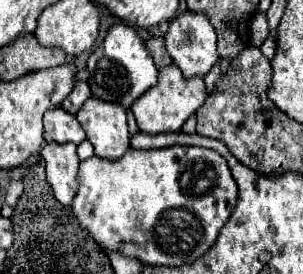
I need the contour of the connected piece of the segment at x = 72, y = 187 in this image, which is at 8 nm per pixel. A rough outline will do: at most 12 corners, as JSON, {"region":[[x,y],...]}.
{"region":[[46,144],[46,180],[60,204],[78,190],[76,144]]}

